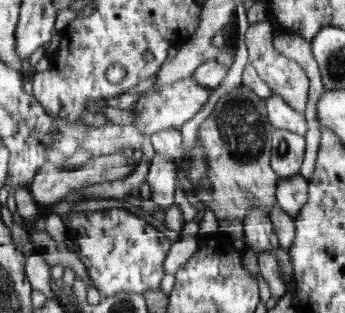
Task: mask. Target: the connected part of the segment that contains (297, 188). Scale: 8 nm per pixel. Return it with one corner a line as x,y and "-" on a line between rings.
301,174
281,179
277,199
282,210
294,220
309,199
309,180
305,180

